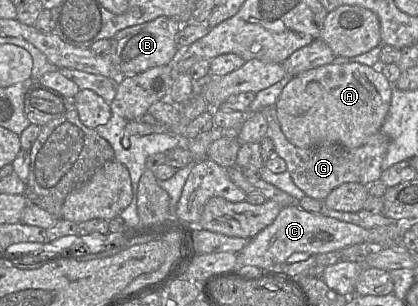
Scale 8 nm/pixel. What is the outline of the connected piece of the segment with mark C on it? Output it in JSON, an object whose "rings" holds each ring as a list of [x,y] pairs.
{"rings":[[[297,205],[283,207],[276,219],[237,253],[235,268],[230,272],[243,274],[248,269],[267,271],[274,269],[275,265],[284,262],[296,252],[320,254],[358,244],[371,243],[387,245],[389,242],[399,242],[400,228],[391,223],[387,226],[364,228],[353,223],[344,222],[336,218],[318,213],[305,211]]]}

